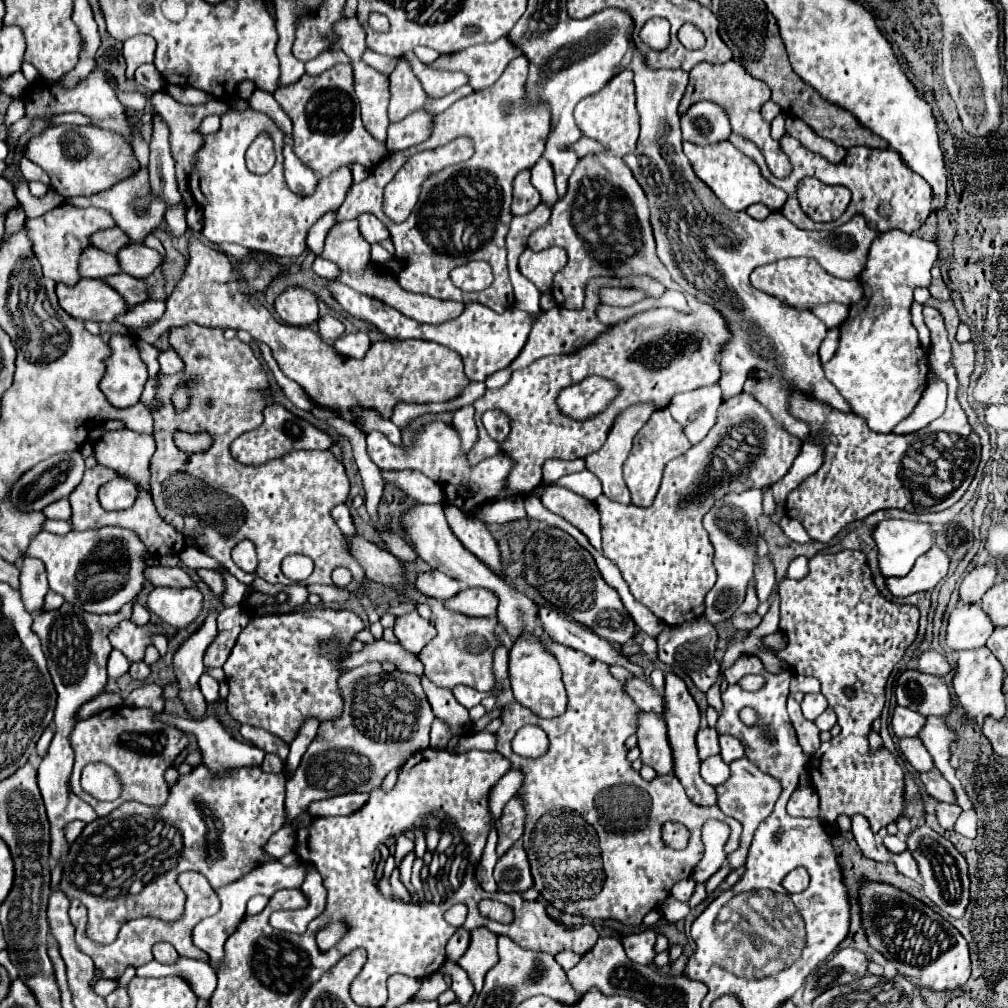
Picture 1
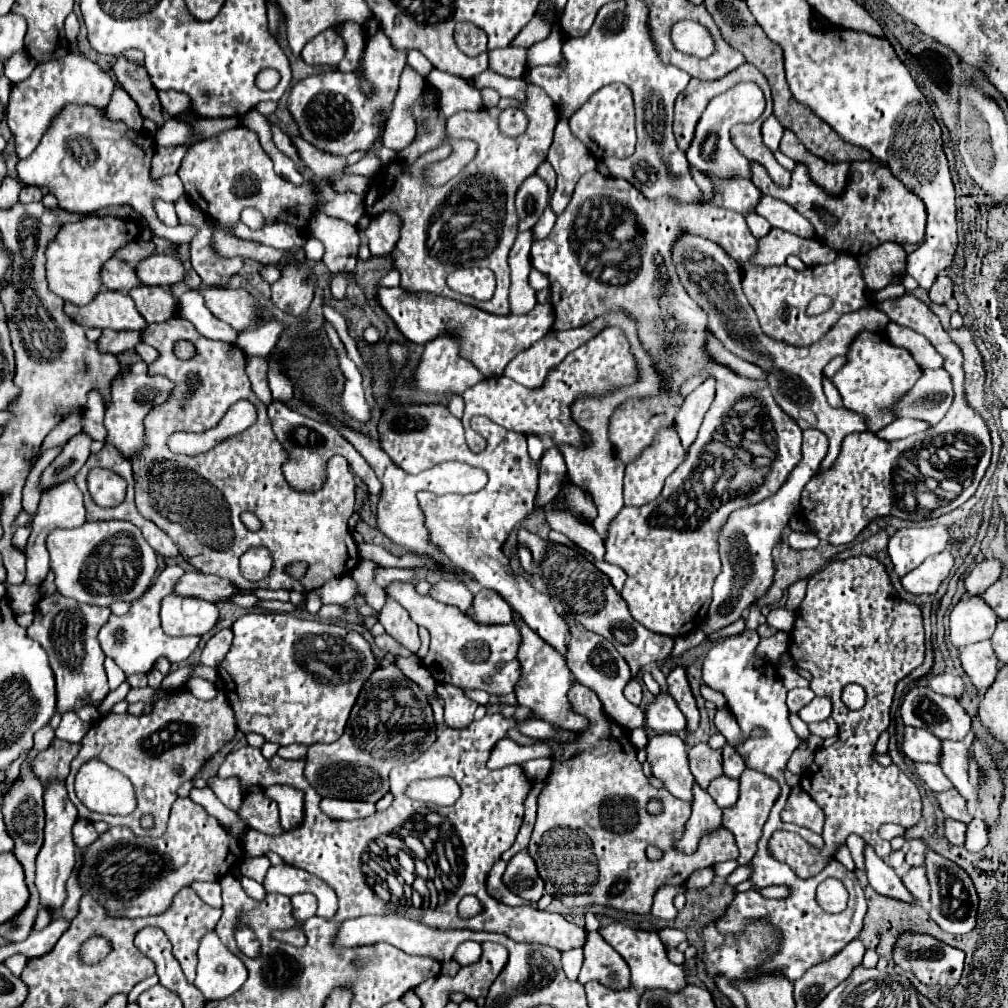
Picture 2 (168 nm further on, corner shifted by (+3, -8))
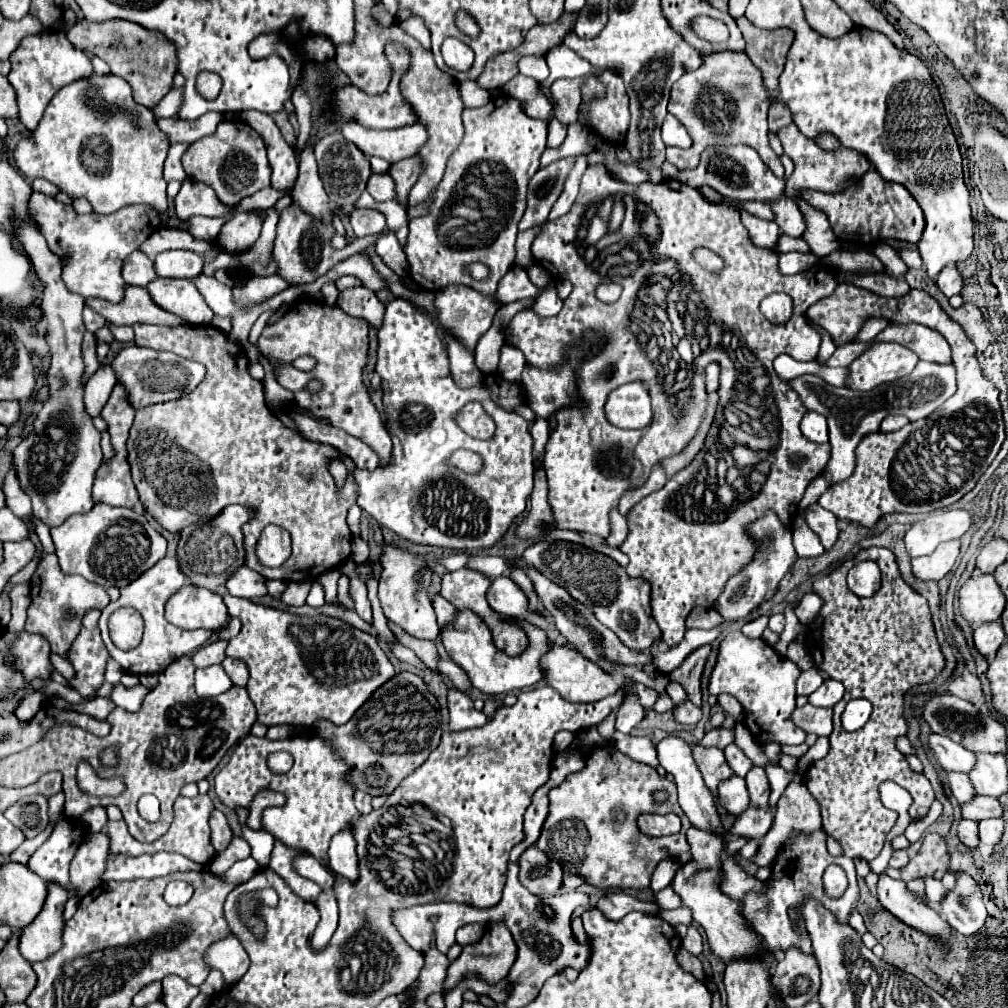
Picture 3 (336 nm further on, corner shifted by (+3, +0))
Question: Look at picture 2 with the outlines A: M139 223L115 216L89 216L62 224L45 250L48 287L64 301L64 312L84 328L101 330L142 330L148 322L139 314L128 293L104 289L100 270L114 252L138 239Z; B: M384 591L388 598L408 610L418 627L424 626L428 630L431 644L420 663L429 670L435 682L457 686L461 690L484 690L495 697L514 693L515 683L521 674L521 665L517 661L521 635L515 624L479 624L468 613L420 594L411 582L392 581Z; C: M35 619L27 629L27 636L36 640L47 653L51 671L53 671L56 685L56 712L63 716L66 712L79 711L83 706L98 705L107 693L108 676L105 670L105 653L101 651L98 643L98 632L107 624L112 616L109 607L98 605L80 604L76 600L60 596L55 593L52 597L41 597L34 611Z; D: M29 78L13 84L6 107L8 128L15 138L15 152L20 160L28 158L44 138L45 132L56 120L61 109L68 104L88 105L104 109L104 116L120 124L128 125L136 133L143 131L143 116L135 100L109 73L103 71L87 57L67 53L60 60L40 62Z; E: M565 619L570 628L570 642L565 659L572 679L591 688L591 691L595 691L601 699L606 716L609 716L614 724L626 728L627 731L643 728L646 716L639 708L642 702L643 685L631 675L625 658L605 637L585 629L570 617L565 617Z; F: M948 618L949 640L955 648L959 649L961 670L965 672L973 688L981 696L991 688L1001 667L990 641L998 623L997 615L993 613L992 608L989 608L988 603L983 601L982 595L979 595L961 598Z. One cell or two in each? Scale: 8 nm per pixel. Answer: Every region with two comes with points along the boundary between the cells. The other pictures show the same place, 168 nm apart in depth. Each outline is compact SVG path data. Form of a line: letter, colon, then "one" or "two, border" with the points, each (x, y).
A: two, border (103, 288), (90, 301), (82, 305), (77, 305), (67, 300), (64, 301)
B: one
C: one
D: two, border (117, 84), (108, 103), (103, 108)
E: two, border (633, 677), (624, 686), (623, 695), (638, 706)
F: two, border (989, 640), (984, 639), (959, 650)

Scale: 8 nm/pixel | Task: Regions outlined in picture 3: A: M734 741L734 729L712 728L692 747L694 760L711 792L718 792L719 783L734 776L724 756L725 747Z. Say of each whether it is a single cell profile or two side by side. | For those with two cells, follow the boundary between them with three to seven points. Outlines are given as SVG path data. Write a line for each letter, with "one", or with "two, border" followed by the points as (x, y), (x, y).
A: two, border (695, 744), (704, 747), (718, 747), (723, 751)

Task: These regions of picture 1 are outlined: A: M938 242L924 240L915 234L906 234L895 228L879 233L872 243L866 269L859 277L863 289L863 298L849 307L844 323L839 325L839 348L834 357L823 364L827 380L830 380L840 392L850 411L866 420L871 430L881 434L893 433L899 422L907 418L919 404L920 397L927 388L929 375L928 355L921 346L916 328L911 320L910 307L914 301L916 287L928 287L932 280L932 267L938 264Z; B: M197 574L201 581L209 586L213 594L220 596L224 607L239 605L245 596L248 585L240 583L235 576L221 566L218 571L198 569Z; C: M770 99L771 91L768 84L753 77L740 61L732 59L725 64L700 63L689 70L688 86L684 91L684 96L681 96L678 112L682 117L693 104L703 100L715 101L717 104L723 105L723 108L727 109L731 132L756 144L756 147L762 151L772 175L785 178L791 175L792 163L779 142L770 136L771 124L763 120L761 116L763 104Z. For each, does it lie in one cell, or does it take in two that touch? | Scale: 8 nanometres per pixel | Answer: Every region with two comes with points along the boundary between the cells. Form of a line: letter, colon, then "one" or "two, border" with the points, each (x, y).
A: one
B: two, border (218, 571), (225, 586), (221, 596)
C: one

